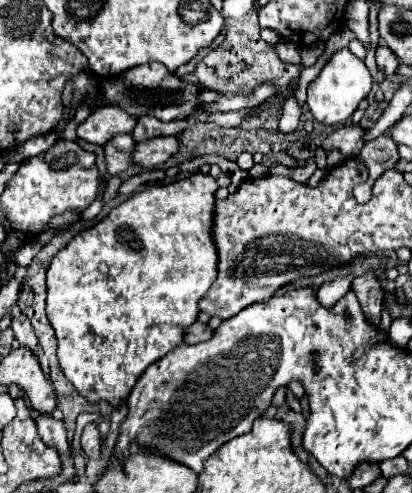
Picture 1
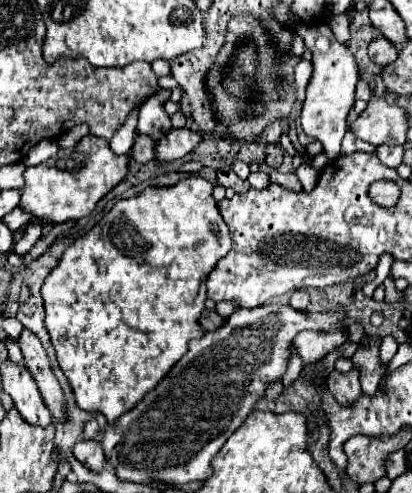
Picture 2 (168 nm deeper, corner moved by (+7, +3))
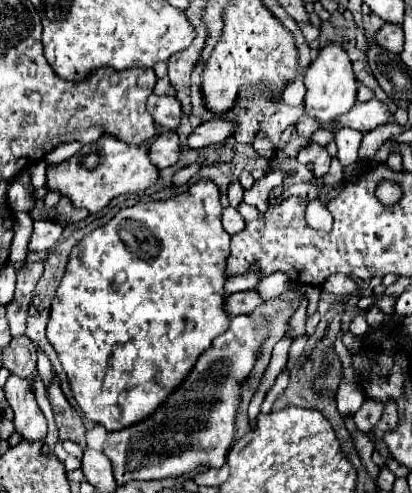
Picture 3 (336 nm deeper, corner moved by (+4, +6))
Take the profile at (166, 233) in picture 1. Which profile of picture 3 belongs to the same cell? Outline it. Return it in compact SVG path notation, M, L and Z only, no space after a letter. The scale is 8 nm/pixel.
M200 178L196 184L190 186L190 190L186 194L180 194L176 198L156 200L156 202L138 202L134 206L122 208L110 222L96 228L90 236L84 236L72 248L70 262L66 266L66 274L64 274L64 278L56 290L54 302L52 302L46 336L60 356L62 368L68 374L72 394L74 394L78 406L82 408L84 416L92 422L102 424L108 432L120 430L124 426L132 426L132 422L144 420L148 414L152 414L152 410L156 410L156 406L160 402L164 402L164 398L168 398L168 394L180 384L180 378L184 378L184 374L188 372L188 366L192 366L192 362L196 362L196 358L212 344L212 340L216 336L220 336L230 324L228 314L224 314L224 310L222 310L222 304L224 304L224 260L228 258L230 236L228 236L228 232L224 232L222 222L220 222L222 204L220 204L218 196L220 196L218 186L214 182L210 182L208 178Z

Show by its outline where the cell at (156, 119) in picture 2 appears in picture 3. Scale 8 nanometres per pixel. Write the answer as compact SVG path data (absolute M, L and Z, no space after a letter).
M152 94L146 102L146 108L158 126L176 130L182 118L182 106L174 96L156 96Z

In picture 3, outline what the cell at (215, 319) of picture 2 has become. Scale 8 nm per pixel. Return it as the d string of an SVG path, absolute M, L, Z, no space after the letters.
M248 290L248 292L236 292L236 294L230 294L224 302L224 310L230 318L238 316L238 314L252 314L254 308L258 308L258 304L262 304L260 296L254 292L254 290Z

